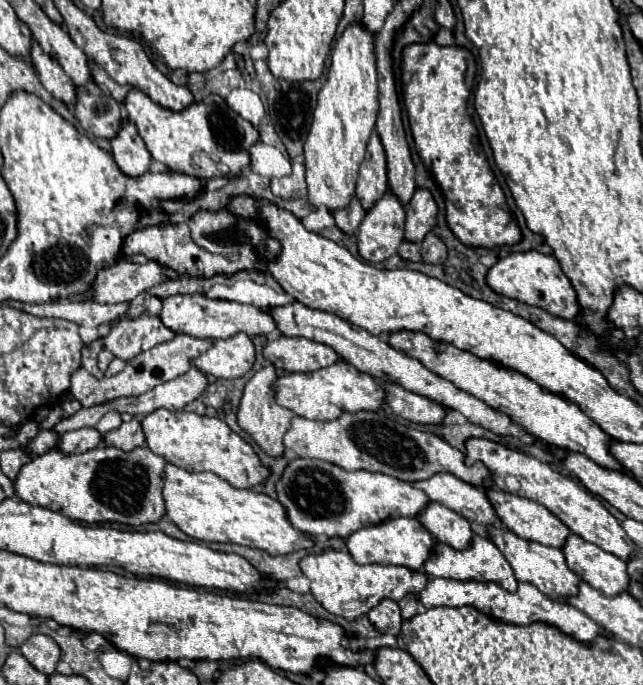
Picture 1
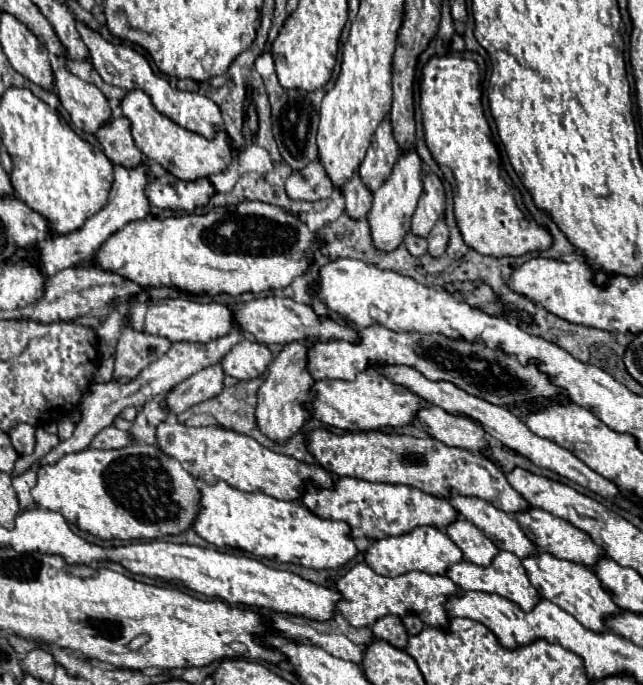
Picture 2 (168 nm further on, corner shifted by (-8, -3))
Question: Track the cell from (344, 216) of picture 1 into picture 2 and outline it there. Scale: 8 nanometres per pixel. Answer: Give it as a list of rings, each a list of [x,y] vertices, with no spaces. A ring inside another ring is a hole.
[[[358,173],[344,185],[344,199],[346,199],[346,213],[352,219],[364,219],[372,207],[372,193],[364,187]]]

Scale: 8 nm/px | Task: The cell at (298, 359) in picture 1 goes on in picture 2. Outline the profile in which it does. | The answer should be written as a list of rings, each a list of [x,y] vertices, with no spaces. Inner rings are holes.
[[[380,325],[360,329],[360,341],[318,341],[308,349],[308,363],[306,369],[314,381],[320,379],[348,379],[352,381],[358,371],[364,371],[376,363],[396,363],[396,365],[410,365],[418,369],[424,377],[432,381],[450,381],[456,387],[464,389],[470,395],[482,397],[494,405],[506,407],[516,401],[528,401],[534,397],[548,397],[568,401],[558,387],[554,387],[544,373],[536,369],[536,363],[530,361],[528,365],[520,365],[516,357],[506,355],[502,351],[490,349],[482,343],[470,343],[464,339],[448,339],[444,335],[432,333],[396,333],[384,329]]]

